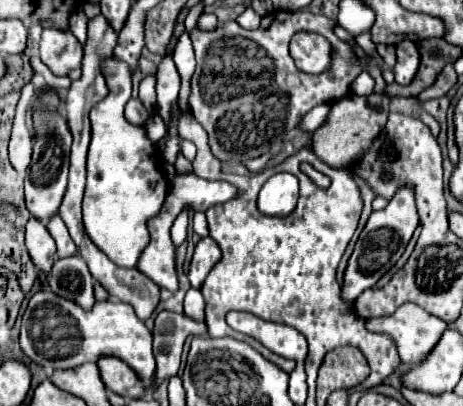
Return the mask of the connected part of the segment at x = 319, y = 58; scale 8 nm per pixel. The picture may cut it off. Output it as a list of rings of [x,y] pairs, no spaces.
[[[297,32],[289,44],[295,66],[307,74],[321,74],[329,70],[333,60],[333,46],[325,36],[313,32]]]

